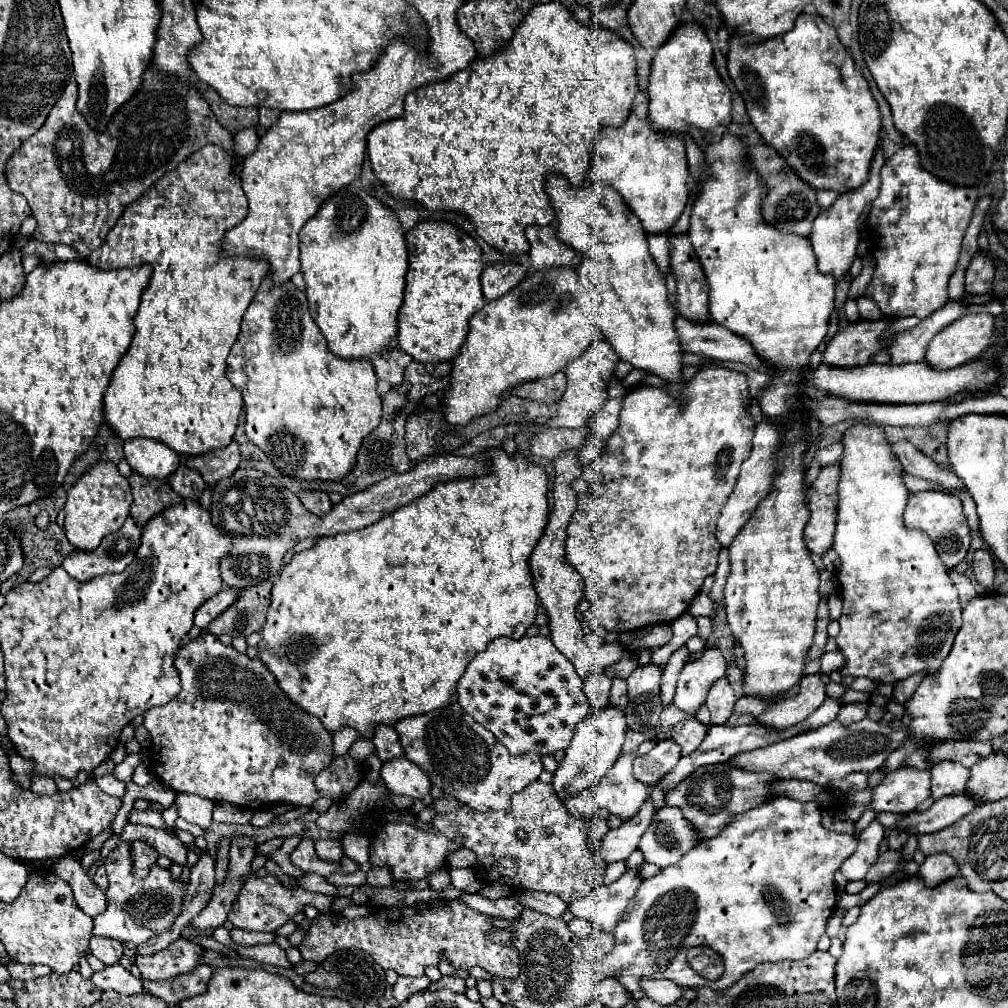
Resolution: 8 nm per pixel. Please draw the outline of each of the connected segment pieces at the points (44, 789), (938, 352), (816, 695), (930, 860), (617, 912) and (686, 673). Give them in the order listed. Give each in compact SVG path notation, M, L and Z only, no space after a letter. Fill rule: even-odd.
M40 774L40 776L32 778L30 790L36 792L36 794L52 794L52 792L56 792L56 784L54 784L54 780L50 776Z
M966 314L934 336L926 352L926 362L948 370L962 366L982 354L988 346L996 320L992 314Z
M820 674L804 676L800 680L798 696L776 702L774 706L766 708L756 720L766 726L784 730L792 724L798 724L800 720L806 720L824 702L824 698L826 698L826 686L820 680Z
M938 852L938 854L926 856L918 874L922 880L926 880L928 886L938 886L940 882L960 874L960 870L958 870L958 864L952 860L952 856L948 856L946 852Z
M638 868L626 870L616 882L598 886L588 896L570 902L568 910L576 918L590 920L594 926L606 932L614 932L628 904L636 898L636 890L640 888L642 882L644 878L640 876Z
M706 646L698 656L690 658L684 664L678 676L674 704L684 712L694 714L700 708L700 704L704 704L706 692L712 686L712 682L722 678L724 672L726 660L722 656L722 650L716 646Z

